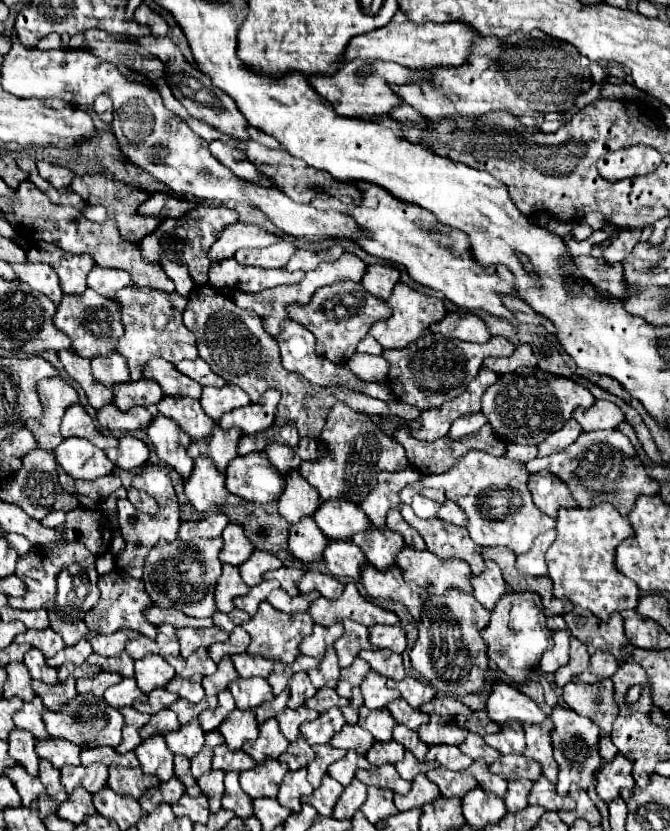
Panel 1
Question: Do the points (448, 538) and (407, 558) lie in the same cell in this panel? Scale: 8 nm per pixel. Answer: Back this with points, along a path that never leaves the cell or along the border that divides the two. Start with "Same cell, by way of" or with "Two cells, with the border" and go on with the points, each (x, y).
Two cells, with the border (427, 550), (437, 555), (438, 559), (448, 560), (454, 558), (466, 561), (470, 566), (473, 576)

